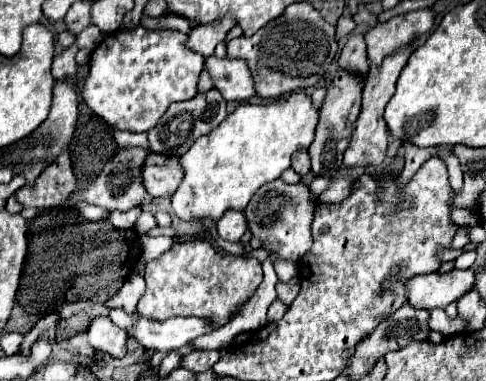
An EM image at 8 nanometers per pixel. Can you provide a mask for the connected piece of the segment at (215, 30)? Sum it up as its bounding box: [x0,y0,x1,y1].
[188,17,232,57]

